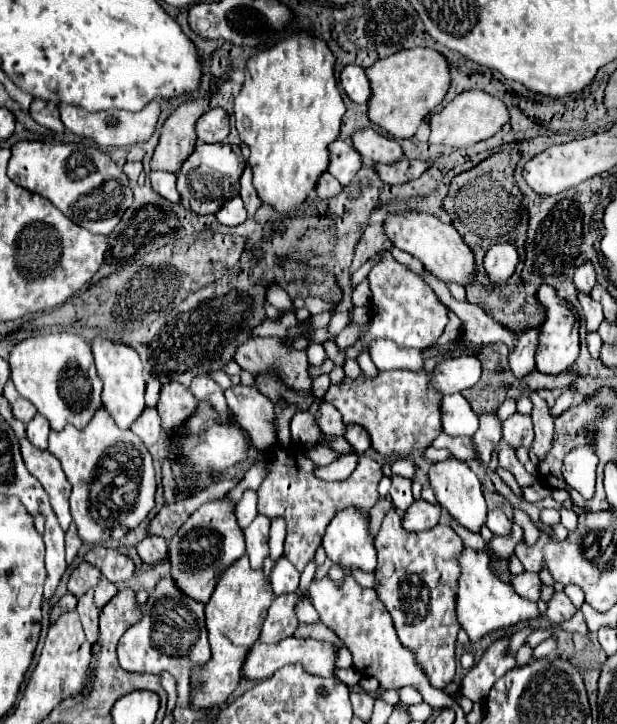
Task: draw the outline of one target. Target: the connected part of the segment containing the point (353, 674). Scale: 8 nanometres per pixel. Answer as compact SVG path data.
M353 668L349 669L336 669L335 677L339 680L342 680L347 686L358 684L363 674L354 670Z

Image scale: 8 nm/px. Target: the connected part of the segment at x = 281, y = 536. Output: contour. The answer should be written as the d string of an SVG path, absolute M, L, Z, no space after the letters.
M283 518L272 520L269 531L269 556L273 562L282 555L286 537L286 523Z

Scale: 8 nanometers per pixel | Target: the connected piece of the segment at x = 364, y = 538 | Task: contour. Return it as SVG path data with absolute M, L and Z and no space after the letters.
M346 508L332 518L322 538L322 548L348 574L352 568L362 572L376 568L376 548L368 532L368 516L356 508Z

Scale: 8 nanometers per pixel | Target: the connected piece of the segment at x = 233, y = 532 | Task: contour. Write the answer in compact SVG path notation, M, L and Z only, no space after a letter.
M264 458L258 460L246 472L243 480L234 490L230 490L222 500L214 500L200 506L186 520L186 524L170 538L168 542L168 556L172 564L170 576L174 578L174 584L178 586L178 590L182 590L182 594L186 594L188 598L194 598L196 602L206 604L216 588L218 578L228 570L230 564L234 564L234 560L244 556L244 536L236 524L234 504L242 498L242 492L246 488L253 490L259 488L266 476L264 464L266 464Z

